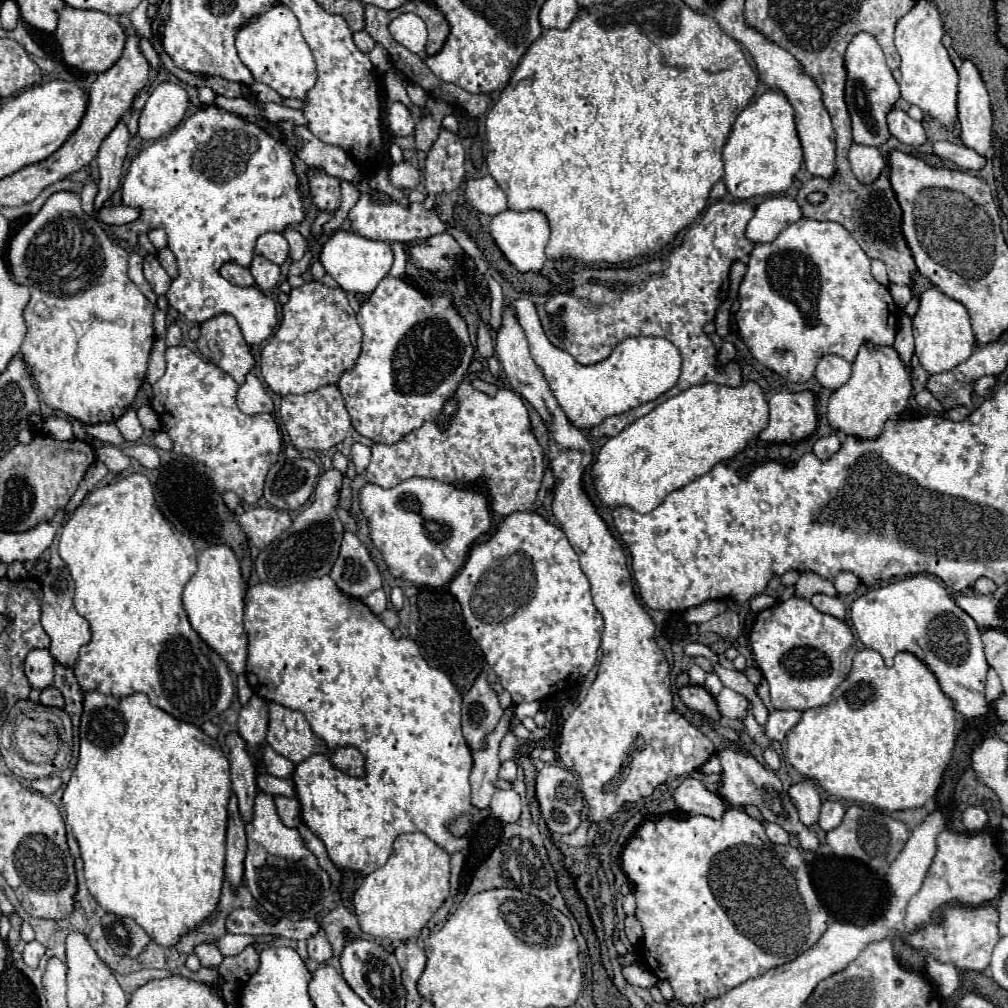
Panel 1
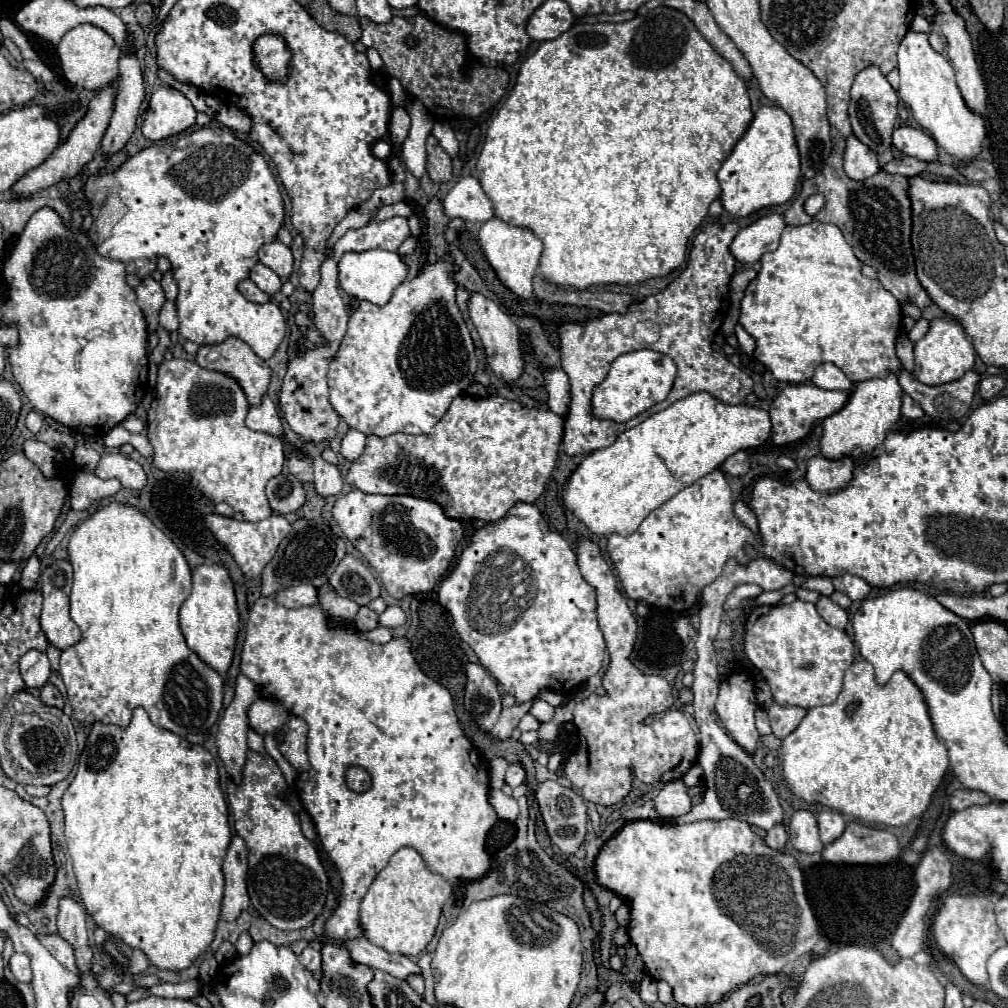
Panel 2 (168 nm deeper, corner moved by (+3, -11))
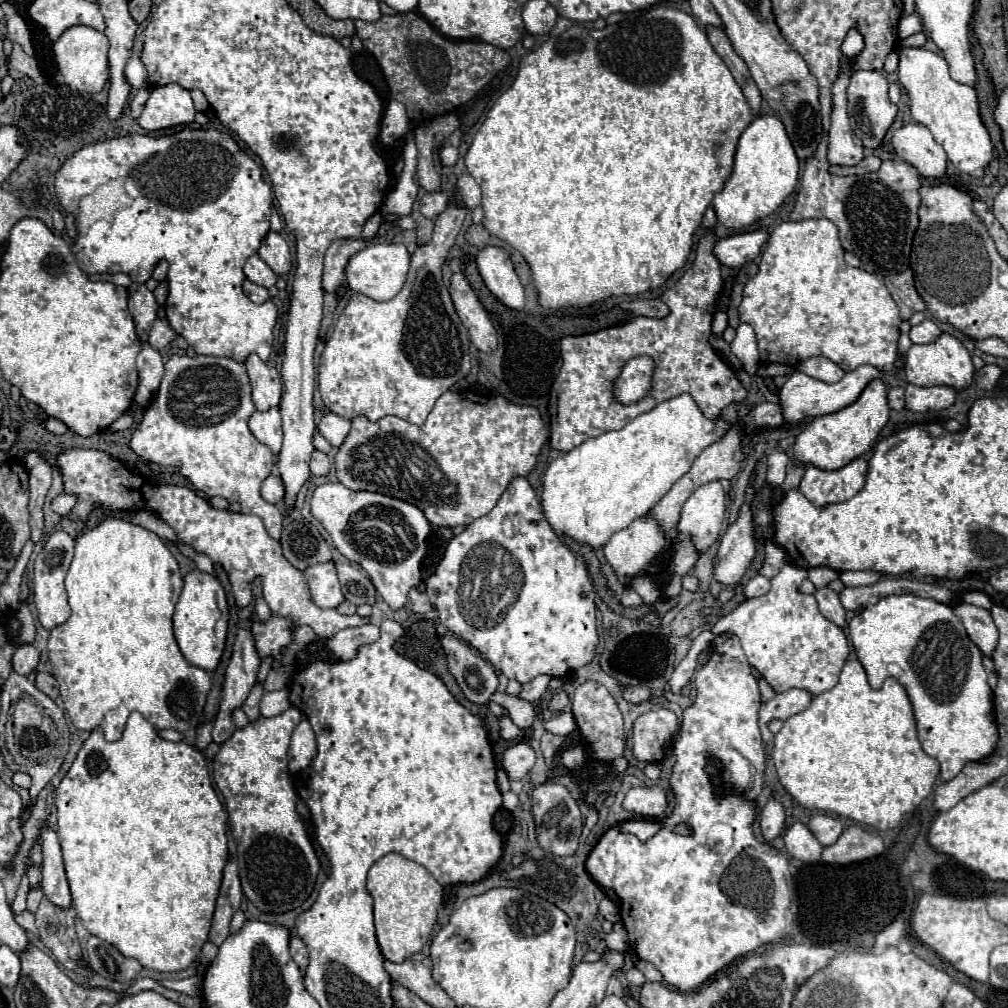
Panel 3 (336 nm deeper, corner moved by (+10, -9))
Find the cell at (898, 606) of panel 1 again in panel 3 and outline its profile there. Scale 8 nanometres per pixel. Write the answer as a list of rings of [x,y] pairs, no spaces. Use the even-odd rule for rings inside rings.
[[[914,594],[884,596],[876,604],[860,610],[848,625],[848,638],[862,662],[872,688],[880,688],[884,678],[896,678],[908,692],[918,722],[918,738],[924,752],[940,762],[940,776],[952,780],[968,762],[982,762],[998,750],[998,730],[992,716],[992,690],[986,682],[982,652],[968,638],[954,610],[936,600]]]

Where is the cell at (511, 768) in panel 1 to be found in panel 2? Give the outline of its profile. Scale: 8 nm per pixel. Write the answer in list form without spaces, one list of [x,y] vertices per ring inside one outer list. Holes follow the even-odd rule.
[[[515,762],[515,764],[509,764],[509,768],[507,768],[507,776],[505,776],[505,782],[509,784],[509,786],[519,786],[519,784],[523,784],[525,782],[525,768],[519,764],[519,762]]]

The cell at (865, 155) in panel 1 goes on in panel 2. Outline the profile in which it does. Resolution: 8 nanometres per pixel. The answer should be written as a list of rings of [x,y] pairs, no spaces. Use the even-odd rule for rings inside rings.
[[[853,134],[847,138],[847,146],[843,154],[843,168],[847,176],[853,180],[871,178],[873,174],[881,170],[877,162],[877,154],[871,148],[865,148],[865,144],[861,144],[857,136]]]

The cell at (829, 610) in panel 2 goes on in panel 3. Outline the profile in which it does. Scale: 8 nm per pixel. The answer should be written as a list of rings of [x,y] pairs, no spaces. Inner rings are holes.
[[[820,588],[814,592],[814,598],[818,602],[818,610],[836,626],[844,626],[846,622],[846,610],[838,600],[838,594],[830,588]]]

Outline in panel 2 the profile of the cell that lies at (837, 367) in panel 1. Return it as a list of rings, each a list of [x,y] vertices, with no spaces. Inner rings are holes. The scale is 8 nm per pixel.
[[[821,364],[813,374],[813,384],[825,390],[851,390],[853,382],[835,366],[835,364]]]

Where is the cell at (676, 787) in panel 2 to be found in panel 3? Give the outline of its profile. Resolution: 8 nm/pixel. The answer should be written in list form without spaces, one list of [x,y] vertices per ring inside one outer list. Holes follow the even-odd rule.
[[[642,786],[642,788],[632,788],[624,802],[624,810],[650,816],[650,818],[662,818],[666,808],[668,808],[668,798],[666,790],[662,786]]]

